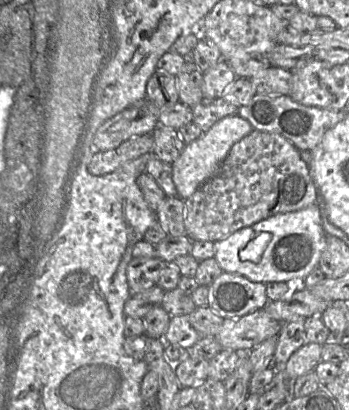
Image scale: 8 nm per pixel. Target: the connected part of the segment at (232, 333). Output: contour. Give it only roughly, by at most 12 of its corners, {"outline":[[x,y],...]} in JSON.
{"outline":[[265,309],[226,318],[215,336],[246,351],[277,337],[282,323]]}

